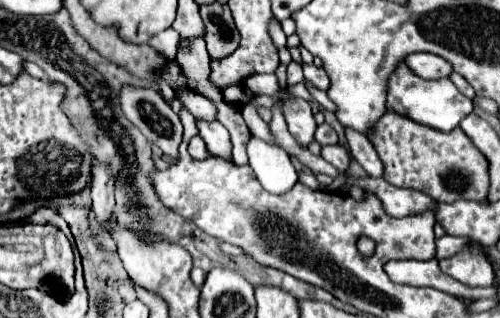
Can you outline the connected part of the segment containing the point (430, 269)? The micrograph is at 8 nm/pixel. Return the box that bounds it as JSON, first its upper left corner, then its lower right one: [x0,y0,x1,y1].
[385,258,479,300]

